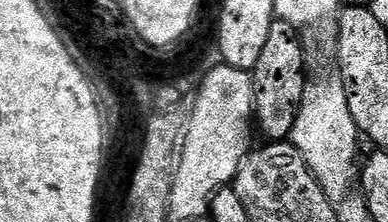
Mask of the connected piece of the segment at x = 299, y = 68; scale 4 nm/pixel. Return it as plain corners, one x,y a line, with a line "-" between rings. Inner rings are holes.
281,20
272,24
264,52
256,60
252,77
254,79
254,118
256,126
262,129
263,139
280,142
289,139
296,124
298,110
306,91
308,74
306,70
306,50
302,47
303,35
292,25

